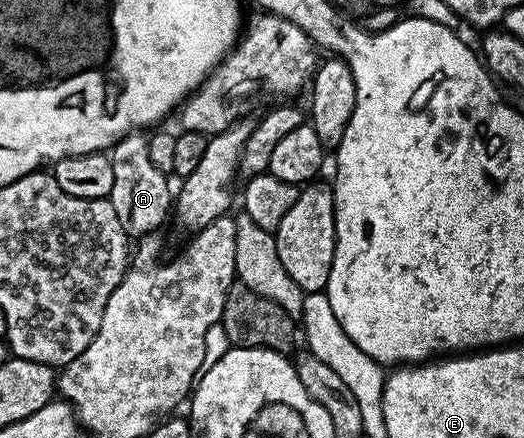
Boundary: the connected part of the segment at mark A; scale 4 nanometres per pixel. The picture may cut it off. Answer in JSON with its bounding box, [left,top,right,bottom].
[108,133,172,237]

